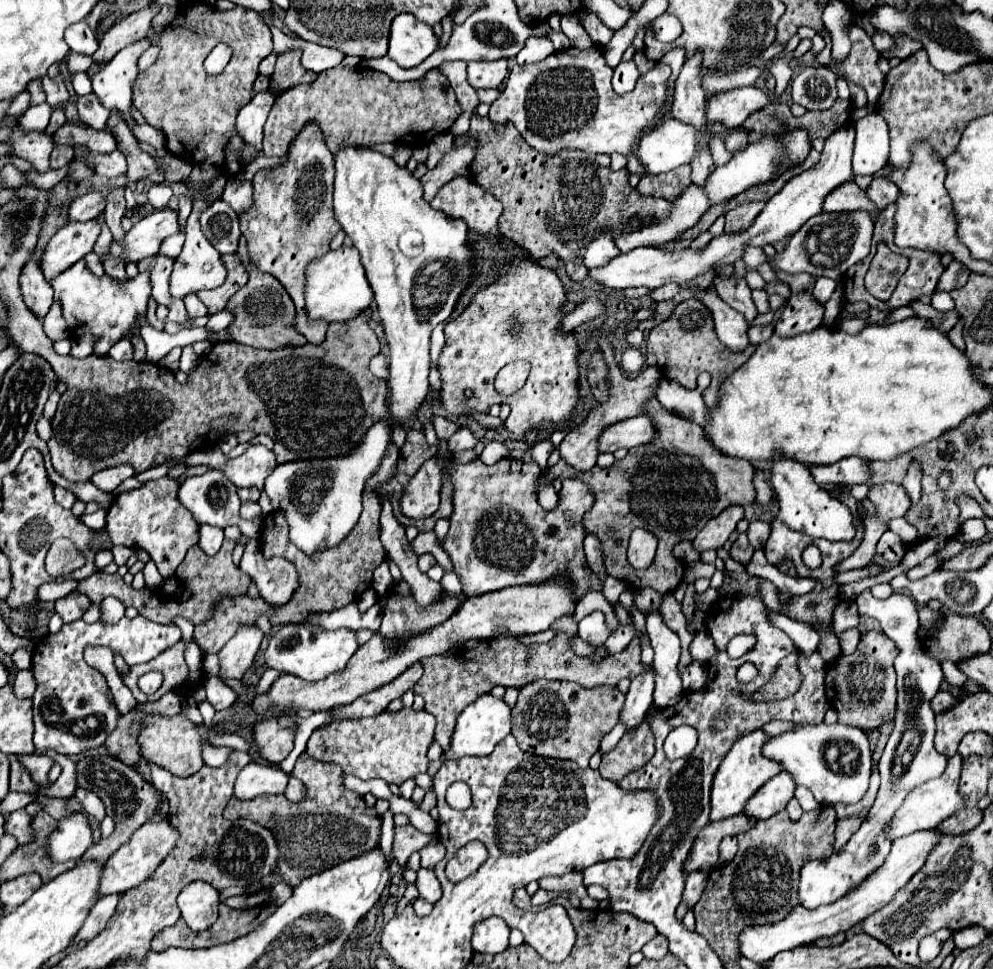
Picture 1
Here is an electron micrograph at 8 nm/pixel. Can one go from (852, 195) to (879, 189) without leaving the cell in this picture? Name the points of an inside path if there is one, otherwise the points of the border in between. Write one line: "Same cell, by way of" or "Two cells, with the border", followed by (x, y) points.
Two cells, with the border (866, 191), (868, 198), (871, 199), (873, 203), (875, 203), (877, 212)

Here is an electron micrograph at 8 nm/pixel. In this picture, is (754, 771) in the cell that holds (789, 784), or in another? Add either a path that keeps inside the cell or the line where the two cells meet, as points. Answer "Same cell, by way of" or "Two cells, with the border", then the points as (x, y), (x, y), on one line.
Two cells, with the border (742, 813), (744, 804), (769, 779), (775, 777), (782, 770)

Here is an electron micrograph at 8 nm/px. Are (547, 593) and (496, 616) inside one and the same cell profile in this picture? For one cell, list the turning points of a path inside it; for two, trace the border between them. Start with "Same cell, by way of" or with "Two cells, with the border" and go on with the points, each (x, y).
Same cell, by way of (527, 611)

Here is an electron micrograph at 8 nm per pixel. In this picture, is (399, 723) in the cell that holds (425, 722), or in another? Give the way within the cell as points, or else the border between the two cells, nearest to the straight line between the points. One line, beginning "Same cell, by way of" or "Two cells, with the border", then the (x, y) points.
Same cell, by way of (412, 722)

